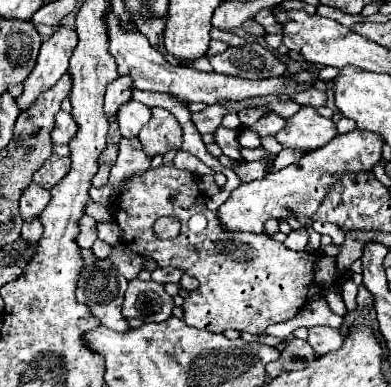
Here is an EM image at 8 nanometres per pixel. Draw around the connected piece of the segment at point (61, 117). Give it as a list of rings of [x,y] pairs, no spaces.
[[[60,110],[58,116],[56,116],[54,130],[52,130],[52,142],[54,142],[54,144],[68,144],[70,138],[78,132],[76,128],[78,128],[78,126],[76,126],[72,114]]]

